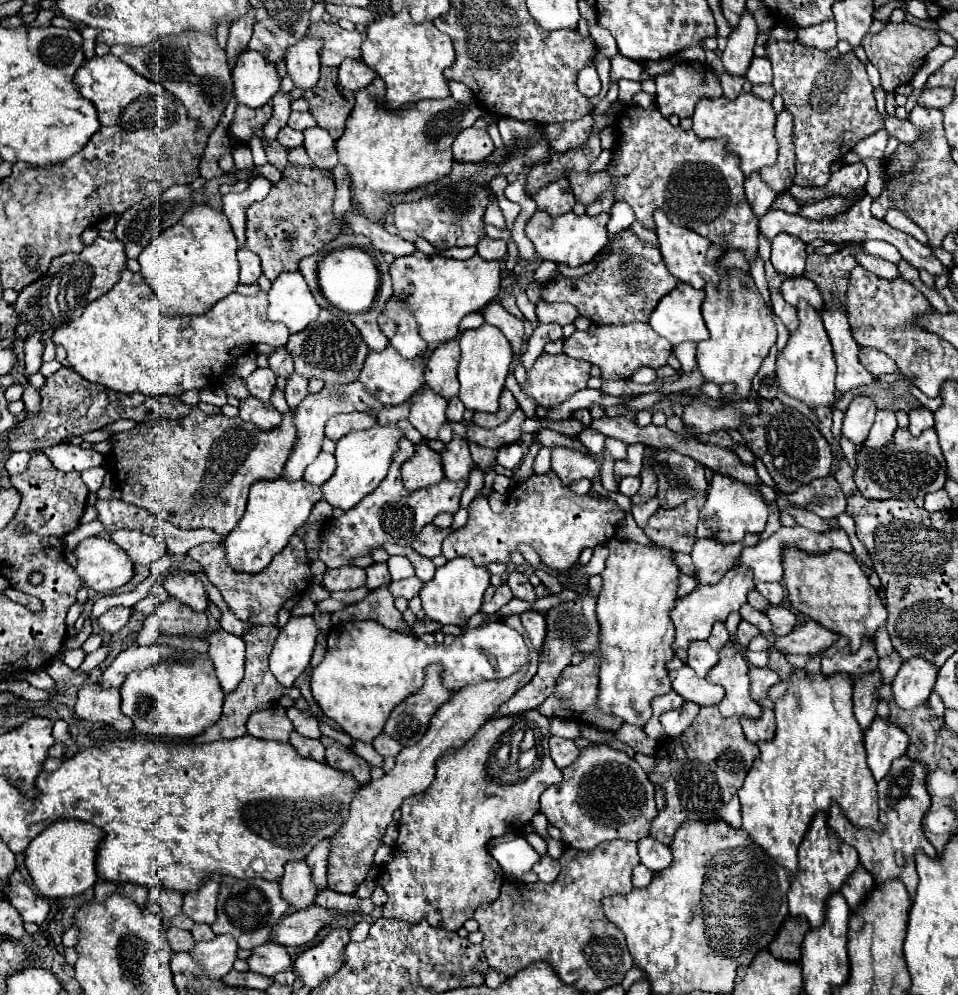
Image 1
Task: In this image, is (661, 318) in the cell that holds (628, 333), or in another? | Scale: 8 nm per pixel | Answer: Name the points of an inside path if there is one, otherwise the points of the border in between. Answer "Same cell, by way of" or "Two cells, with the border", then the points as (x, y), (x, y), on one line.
Two cells, with the border (649, 323), (650, 326), (652, 326), (652, 328), (660, 336), (663, 336), (666, 340), (668, 340), (668, 342), (672, 344), (673, 347)

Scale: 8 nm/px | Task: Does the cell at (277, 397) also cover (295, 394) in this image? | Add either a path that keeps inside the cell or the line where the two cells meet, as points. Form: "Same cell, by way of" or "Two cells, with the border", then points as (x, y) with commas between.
Two cells, with the border (284, 391), (286, 402), (288, 403), (288, 406), (290, 406), (292, 412)

